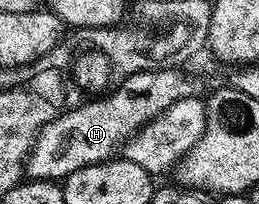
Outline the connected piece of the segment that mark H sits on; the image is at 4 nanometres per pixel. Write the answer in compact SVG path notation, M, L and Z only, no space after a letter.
M169 67L163 71L138 73L126 82L128 89L112 91L105 97L91 98L86 101L90 103L83 107L65 110L46 124L34 140L24 168L25 174L34 181L64 181L76 173L76 169L114 159L143 128L165 114L172 105L181 99L192 99L203 94L201 85L184 72Z

